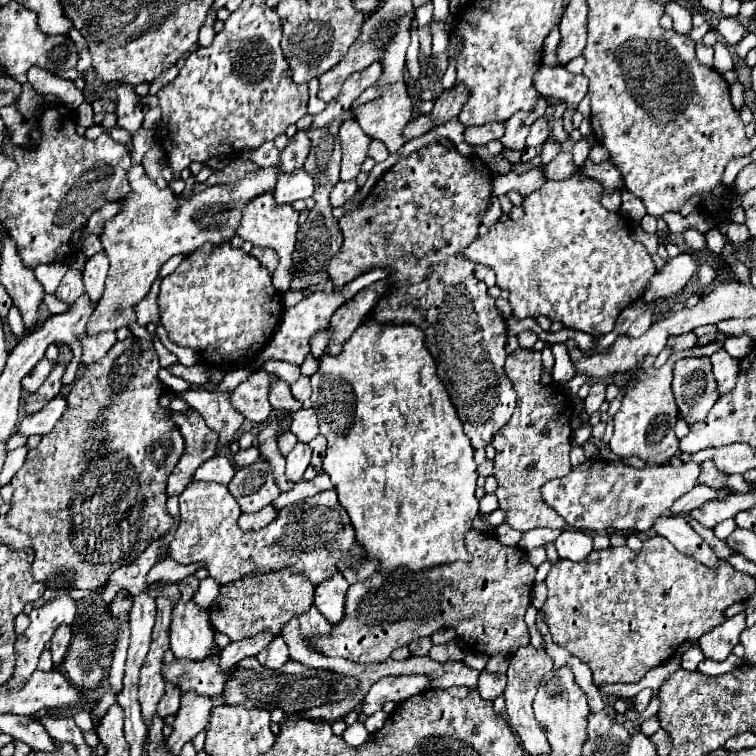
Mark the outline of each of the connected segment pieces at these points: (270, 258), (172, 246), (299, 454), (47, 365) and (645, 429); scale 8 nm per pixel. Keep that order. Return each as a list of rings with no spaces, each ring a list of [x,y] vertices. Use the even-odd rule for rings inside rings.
[[[252,248],[250,250],[250,256],[254,256],[268,272],[270,272],[270,276],[274,274],[274,268],[276,268],[276,264],[278,264],[278,256],[276,256],[276,252],[274,250],[270,250],[270,248]]]
[[[298,132],[290,144],[280,152],[282,166],[278,168],[262,168],[250,172],[244,180],[236,180],[224,186],[212,186],[204,192],[198,192],[190,200],[178,198],[170,188],[160,190],[154,180],[150,180],[142,168],[142,164],[132,164],[126,178],[132,190],[122,200],[124,206],[116,216],[106,220],[104,232],[100,234],[100,242],[110,258],[110,270],[106,278],[104,296],[100,298],[96,310],[88,320],[88,334],[100,334],[108,330],[118,330],[136,320],[134,306],[150,292],[152,282],[158,278],[160,266],[176,256],[194,252],[204,242],[220,244],[234,236],[240,224],[240,212],[246,208],[256,194],[268,192],[274,188],[278,180],[278,172],[294,172],[302,168],[306,156],[310,152],[310,138],[306,132]]]
[[[298,442],[294,446],[294,450],[286,456],[286,476],[288,476],[288,480],[294,480],[294,482],[302,480],[304,470],[310,466],[310,456],[312,456],[312,450],[310,450],[308,444]]]
[[[42,358],[42,360],[32,368],[32,372],[22,380],[22,388],[24,388],[26,392],[34,392],[34,390],[46,380],[46,376],[52,372],[52,368],[54,368],[54,362],[50,362],[48,358]]]
[[[716,343],[704,347],[692,347],[678,351],[664,364],[664,368],[646,368],[636,370],[634,376],[626,382],[624,398],[618,414],[614,416],[614,434],[610,440],[610,448],[620,458],[638,456],[644,462],[652,464],[666,464],[678,452],[678,440],[674,436],[674,426],[678,420],[676,402],[672,396],[673,365],[683,358],[693,358],[712,355],[716,351]]]

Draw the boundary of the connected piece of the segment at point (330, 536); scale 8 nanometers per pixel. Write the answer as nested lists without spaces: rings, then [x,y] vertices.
[[[196,482],[186,486],[186,492],[180,496],[180,526],[178,536],[174,538],[174,544],[170,544],[168,556],[180,562],[180,564],[192,564],[192,562],[206,562],[210,576],[218,584],[228,584],[234,580],[240,580],[242,576],[248,576],[250,572],[268,572],[268,570],[292,570],[292,572],[304,572],[312,584],[320,584],[326,580],[326,576],[332,576],[336,572],[336,562],[342,558],[342,552],[348,552],[354,544],[354,528],[350,524],[348,514],[340,506],[336,492],[320,492],[318,496],[306,500],[302,504],[304,510],[280,510],[278,518],[256,532],[244,532],[238,526],[238,518],[242,514],[240,506],[228,488],[218,482]]]

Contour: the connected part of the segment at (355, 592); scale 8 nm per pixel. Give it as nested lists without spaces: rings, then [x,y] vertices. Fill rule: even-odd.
[[[470,530],[466,534],[466,548],[468,552],[472,554],[472,560],[470,562],[454,562],[454,564],[448,564],[448,566],[436,566],[436,568],[426,568],[426,570],[394,570],[390,574],[384,574],[384,572],[374,572],[370,578],[366,578],[364,582],[356,582],[348,588],[348,594],[346,594],[346,610],[344,610],[344,618],[332,626],[332,632],[326,634],[326,636],[312,636],[310,638],[310,646],[324,654],[324,656],[340,656],[340,658],[346,658],[346,660],[352,660],[352,662],[382,662],[386,658],[390,658],[392,650],[394,648],[400,648],[400,646],[408,646],[412,640],[418,640],[422,636],[430,636],[434,634],[436,630],[440,630],[442,626],[446,628],[454,628],[458,632],[458,638],[472,650],[472,652],[482,652],[486,656],[494,656],[494,654],[506,654],[506,656],[512,656],[520,646],[526,646],[530,644],[530,638],[528,638],[528,628],[526,628],[526,622],[524,622],[524,612],[526,608],[530,606],[530,594],[532,594],[532,586],[534,586],[534,574],[536,574],[536,568],[526,560],[526,552],[518,546],[504,546],[500,544],[500,540],[496,536],[490,536],[490,534],[484,534],[484,532],[478,532],[478,530]]]

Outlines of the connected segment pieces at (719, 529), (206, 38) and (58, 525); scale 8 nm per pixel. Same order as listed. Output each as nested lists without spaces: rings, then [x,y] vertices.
[[[728,518],[728,520],[720,522],[720,524],[716,524],[712,530],[714,530],[716,538],[720,538],[720,540],[726,540],[726,538],[728,538],[728,534],[730,534],[734,528],[736,528],[736,522],[734,522],[734,518]]]
[[[210,8],[210,10],[208,10],[208,16],[206,16],[206,22],[204,22],[204,26],[200,28],[200,40],[198,40],[200,46],[206,46],[206,44],[210,44],[210,42],[214,40],[214,36],[216,36],[216,32],[214,32],[214,22],[216,22],[216,10]]]
[[[132,336],[132,338],[126,338],[122,342],[116,342],[100,362],[86,366],[84,376],[80,380],[76,380],[70,394],[66,396],[68,408],[64,410],[62,418],[56,422],[54,430],[48,432],[46,436],[42,436],[42,442],[28,452],[24,466],[14,474],[14,478],[12,478],[12,486],[14,486],[12,508],[6,514],[6,520],[10,526],[18,528],[20,532],[34,536],[36,558],[32,564],[32,574],[38,582],[48,584],[48,588],[52,588],[56,584],[56,574],[62,574],[62,572],[76,572],[76,580],[72,584],[74,588],[98,588],[108,580],[110,572],[114,572],[122,564],[128,564],[130,560],[134,560],[134,556],[138,556],[138,552],[146,550],[150,540],[158,540],[158,536],[162,536],[162,532],[166,532],[166,528],[170,528],[172,516],[166,510],[166,480],[172,474],[174,466],[178,464],[178,460],[184,452],[184,440],[182,440],[182,434],[180,434],[178,426],[174,424],[170,412],[160,406],[160,396],[164,392],[164,386],[158,380],[158,370],[160,370],[158,354],[152,346],[152,340],[138,340]]]

